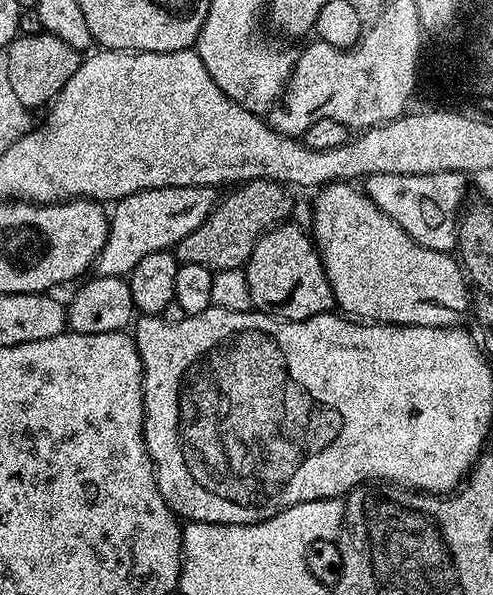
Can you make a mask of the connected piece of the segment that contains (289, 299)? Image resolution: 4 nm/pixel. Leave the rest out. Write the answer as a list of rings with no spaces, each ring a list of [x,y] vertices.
[[[280,222],[263,233],[247,258],[245,274],[254,310],[296,323],[311,315],[330,312],[336,302],[312,236],[291,222]]]

